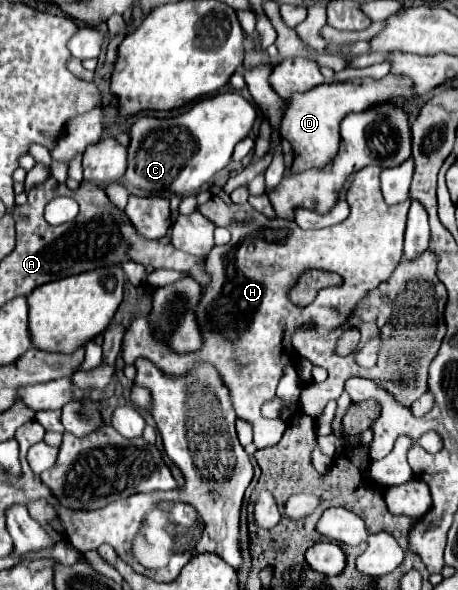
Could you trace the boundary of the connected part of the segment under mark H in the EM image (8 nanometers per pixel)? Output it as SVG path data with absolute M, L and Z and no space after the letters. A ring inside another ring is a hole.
M377 165L355 171L351 187L345 193L351 207L349 217L339 225L317 231L305 231L295 221L281 217L269 219L249 203L227 205L219 195L213 195L205 205L201 205L201 213L215 225L229 229L233 239L229 245L215 247L207 257L211 285L205 289L197 309L205 347L187 355L171 353L161 345L161 341L153 339L145 319L135 319L123 339L123 361L127 365L135 365L141 357L149 359L171 379L185 377L199 361L211 363L231 393L237 417L255 427L259 423L261 405L275 395L283 367L295 367L299 359L291 345L297 325L313 321L321 335L339 327L353 313L357 301L393 273L403 255L409 201L389 207L379 189L379 173L381 167ZM247 245L255 245L255 251L243 251ZM307 269L339 273L345 283L339 289L319 291L313 305L301 309L287 299L287 293L297 283L297 277Z

